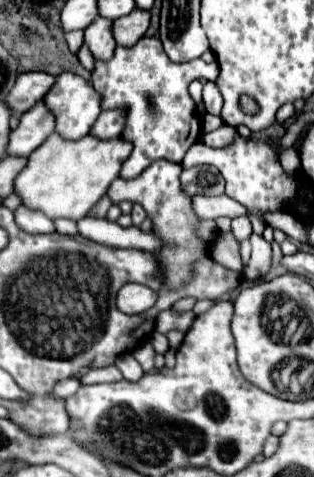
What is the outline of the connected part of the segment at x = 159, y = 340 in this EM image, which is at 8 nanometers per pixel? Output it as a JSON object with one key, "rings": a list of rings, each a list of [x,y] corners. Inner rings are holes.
{"rings":[[[155,332],[155,334],[153,334],[151,344],[153,344],[153,348],[155,348],[157,354],[165,354],[165,352],[169,350],[169,340],[167,340],[167,336],[161,334],[161,332]]]}

